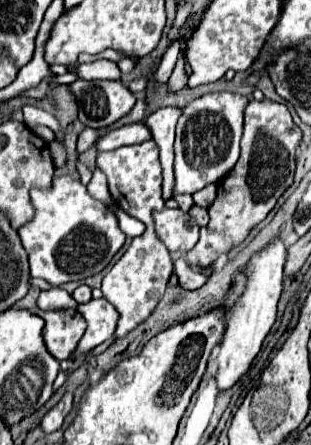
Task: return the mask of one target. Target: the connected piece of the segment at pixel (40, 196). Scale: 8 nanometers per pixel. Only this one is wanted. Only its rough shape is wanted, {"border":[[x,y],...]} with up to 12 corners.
{"border":[[70,174],[32,188],[20,226],[32,278],[102,272],[126,242]]}

